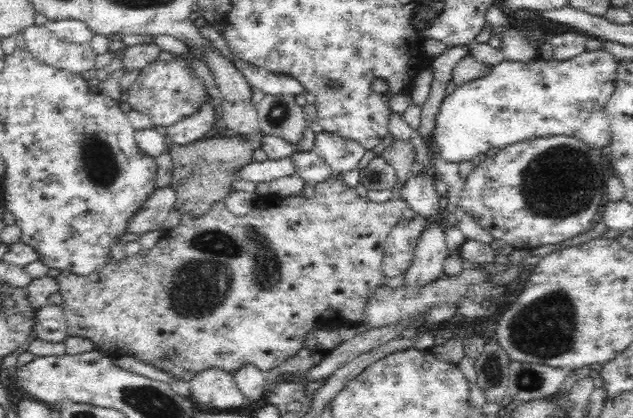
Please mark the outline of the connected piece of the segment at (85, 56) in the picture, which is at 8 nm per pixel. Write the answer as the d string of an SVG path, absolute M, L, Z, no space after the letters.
M46 25L28 26L21 30L24 39L24 50L32 53L32 56L40 63L54 67L58 70L64 70L70 73L80 75L81 72L94 69L96 58L99 55L93 49L90 43L74 44L68 43L50 32Z

